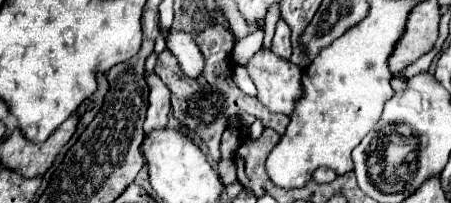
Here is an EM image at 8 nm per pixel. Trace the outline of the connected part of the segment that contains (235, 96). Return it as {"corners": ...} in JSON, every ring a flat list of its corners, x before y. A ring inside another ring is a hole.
{"corners":[[212,25,212,27,206,27,204,31,200,31,196,41,198,41,200,51,204,53,204,59,206,59,206,65,208,65,200,79,188,79,180,71,180,65,178,65,176,57,170,51,164,51,158,57,158,65,156,65,158,77,172,91,172,111,174,111,174,117,180,121,180,125,184,125,188,129,194,129,194,131,198,127,198,137,208,145,210,155,212,155,214,161,220,159,220,135,222,135,222,131,226,127,226,119,230,115,238,115,240,111,244,111,244,105,246,105,246,111,252,111,252,115,262,119,262,123,266,127,272,127,274,131,278,131,282,135,290,119,286,115,268,111,268,107,264,107,256,97,250,97,250,95,242,93,238,89,238,85,232,81,232,65,228,61,230,51,232,51,232,35,228,35,228,31,222,31,220,25,218,27],[198,81,202,81,202,83,198,83],[190,101,194,101,194,119,192,119,192,111,190,111,192,109]]}

